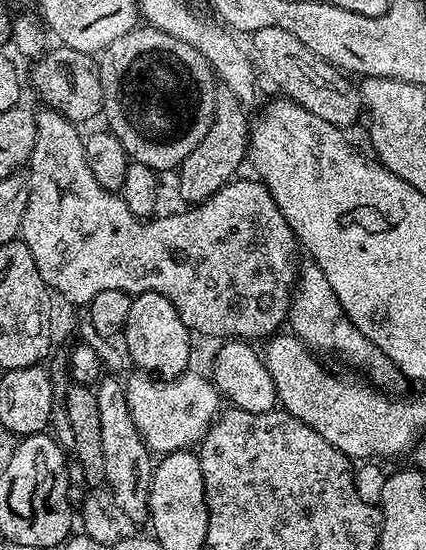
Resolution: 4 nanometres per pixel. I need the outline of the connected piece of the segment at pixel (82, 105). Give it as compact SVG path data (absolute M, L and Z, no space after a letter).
M55 46L44 52L32 64L35 65L31 68L31 84L46 107L60 112L72 122L91 120L102 113L101 74L96 57L92 53Z

